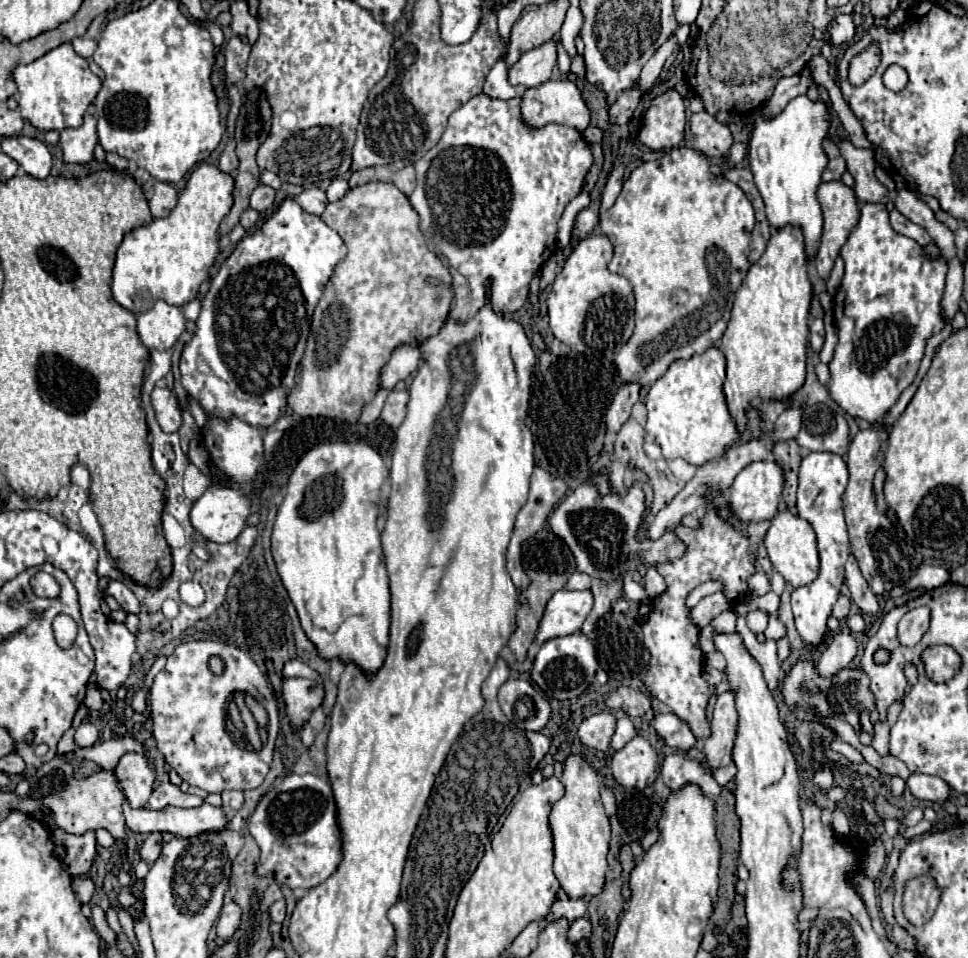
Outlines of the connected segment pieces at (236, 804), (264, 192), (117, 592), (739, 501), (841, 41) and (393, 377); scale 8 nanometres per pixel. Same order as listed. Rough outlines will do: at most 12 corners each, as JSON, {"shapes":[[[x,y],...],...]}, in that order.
{"shapes":[[[224,791],[222,799],[232,809],[240,809],[244,795],[240,791]],[[260,183],[250,195],[250,207],[264,211],[274,205],[276,191]],[[110,581],[112,595],[126,613],[140,613],[136,595],[122,581]],[[776,461],[744,467],[730,485],[742,523],[778,513],[784,469]],[[838,15],[828,23],[830,41],[848,45],[856,35],[852,17]],[[400,345],[380,371],[380,389],[392,389],[416,371],[418,347]]]}

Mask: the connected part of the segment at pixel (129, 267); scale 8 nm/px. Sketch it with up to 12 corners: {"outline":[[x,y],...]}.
{"outline":[[202,163],[168,217],[126,233],[114,301],[192,301],[234,179]]}

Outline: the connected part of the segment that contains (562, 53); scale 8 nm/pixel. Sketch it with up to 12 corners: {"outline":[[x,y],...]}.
{"outline":[[556,35],[558,69],[560,73],[570,71],[570,55],[562,47],[560,35]]}

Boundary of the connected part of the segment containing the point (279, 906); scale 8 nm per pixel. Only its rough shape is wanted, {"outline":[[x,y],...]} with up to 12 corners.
{"outline":[[280,899],[270,907],[270,919],[282,923],[286,901]]}

